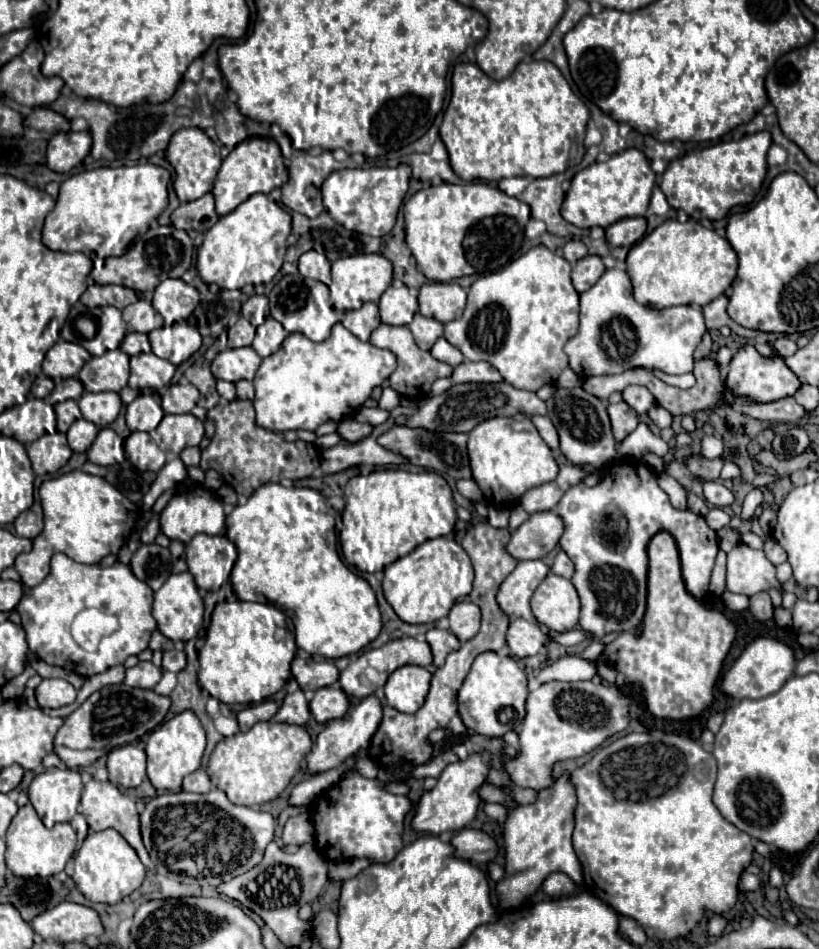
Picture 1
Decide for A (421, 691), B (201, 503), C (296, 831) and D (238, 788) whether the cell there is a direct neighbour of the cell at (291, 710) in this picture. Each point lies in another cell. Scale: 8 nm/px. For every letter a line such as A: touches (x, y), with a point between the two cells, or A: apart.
A: apart
B: apart
C: apart
D: touches (288, 722)

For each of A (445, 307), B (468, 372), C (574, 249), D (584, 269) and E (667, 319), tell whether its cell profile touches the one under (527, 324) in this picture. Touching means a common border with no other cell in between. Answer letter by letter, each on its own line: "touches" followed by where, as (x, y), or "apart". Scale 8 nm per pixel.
A: touches (463, 310)
B: touches (489, 363)
C: touches (565, 258)
D: touches (571, 281)
E: touches (576, 331)

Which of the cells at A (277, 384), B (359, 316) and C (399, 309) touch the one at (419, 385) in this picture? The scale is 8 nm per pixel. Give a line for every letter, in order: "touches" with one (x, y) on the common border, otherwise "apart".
A: touches (390, 352)
B: touches (373, 331)
C: touches (393, 324)

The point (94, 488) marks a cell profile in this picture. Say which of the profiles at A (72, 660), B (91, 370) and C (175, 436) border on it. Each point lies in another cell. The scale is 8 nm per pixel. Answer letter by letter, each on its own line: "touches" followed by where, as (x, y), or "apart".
A: touches (66, 556)
B: apart
C: apart

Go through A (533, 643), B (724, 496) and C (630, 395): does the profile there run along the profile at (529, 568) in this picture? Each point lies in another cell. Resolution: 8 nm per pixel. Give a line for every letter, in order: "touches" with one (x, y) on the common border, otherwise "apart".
A: touches (522, 618)
B: apart
C: apart

